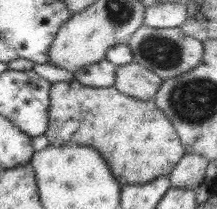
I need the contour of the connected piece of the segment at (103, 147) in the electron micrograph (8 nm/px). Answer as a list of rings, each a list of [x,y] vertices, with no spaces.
[[[79,81],[55,82],[50,87],[47,131],[45,135],[53,146],[75,143],[97,149],[109,163],[111,173],[120,185],[145,185],[159,177],[165,177],[181,161],[186,151],[181,144],[171,120],[156,106],[153,99],[141,101],[117,91],[114,86],[106,88],[87,87]]]

